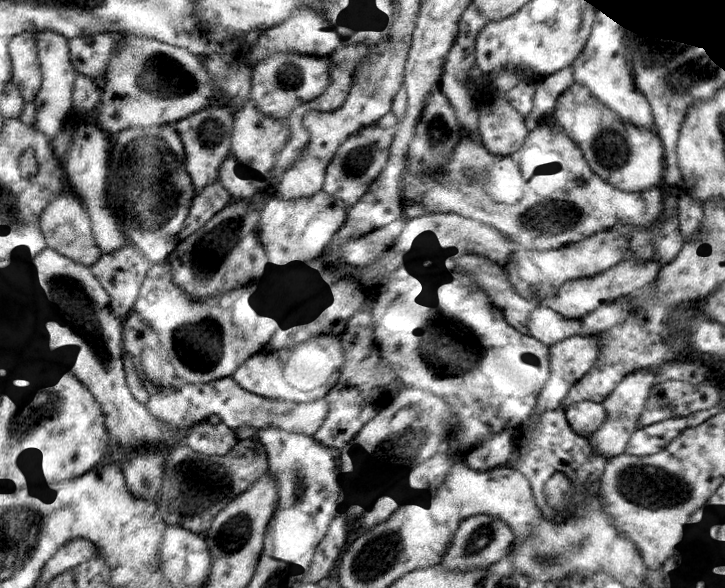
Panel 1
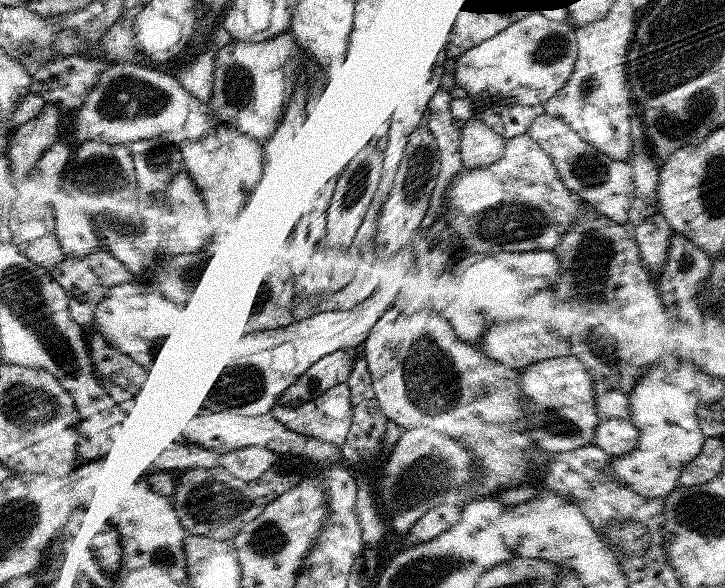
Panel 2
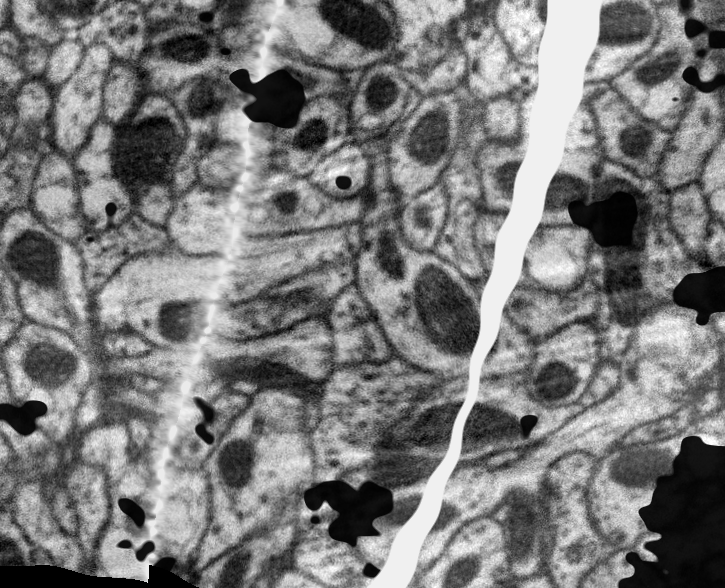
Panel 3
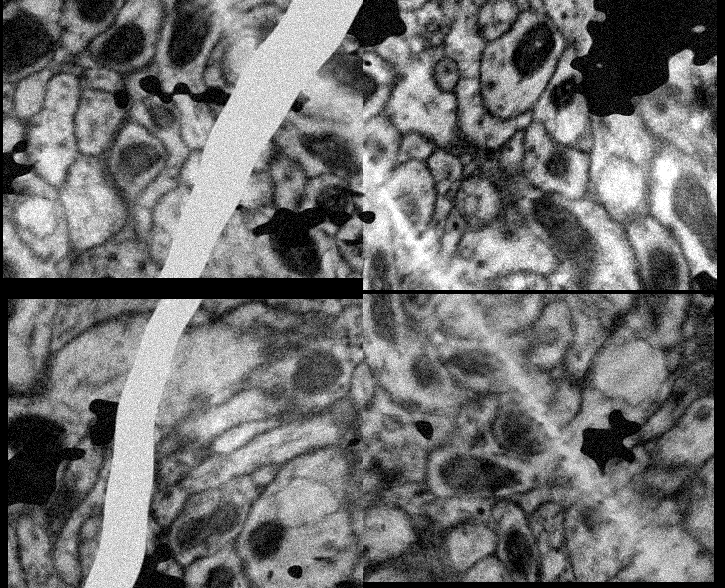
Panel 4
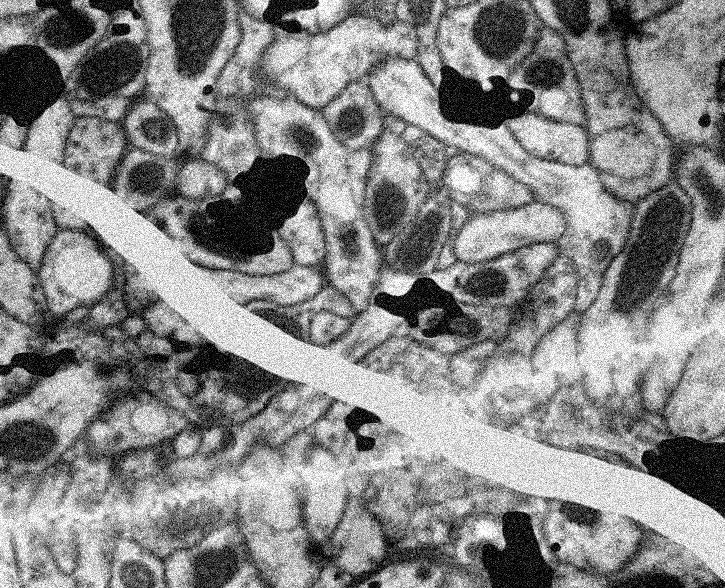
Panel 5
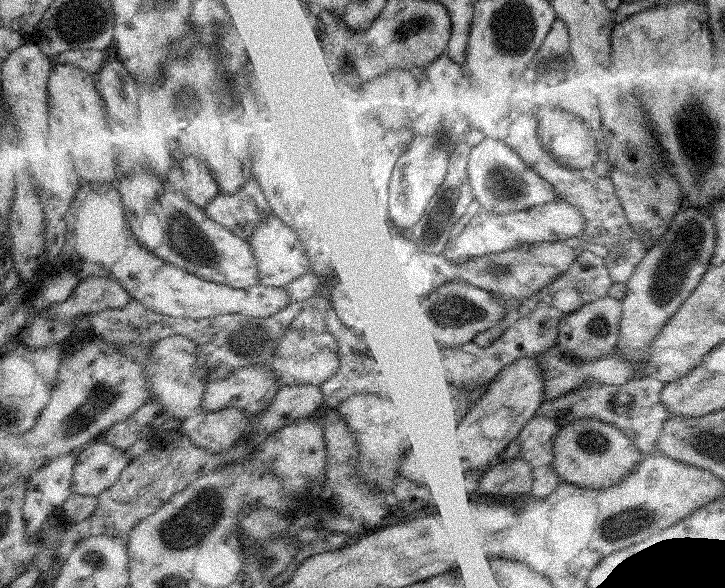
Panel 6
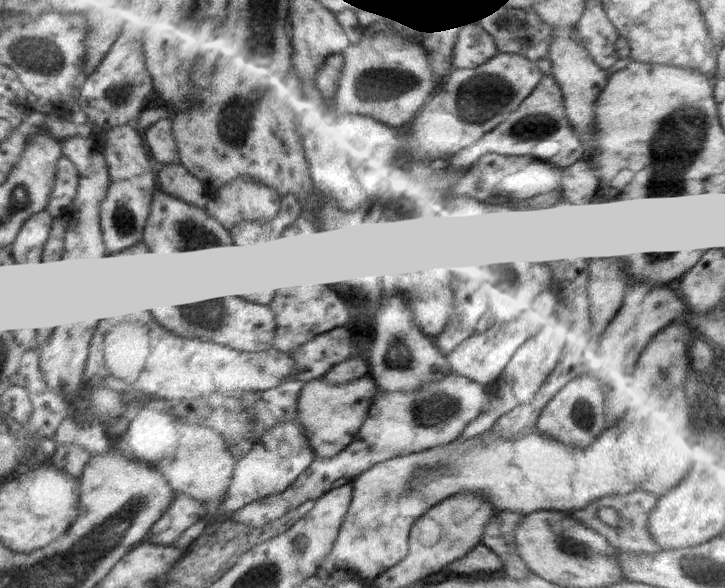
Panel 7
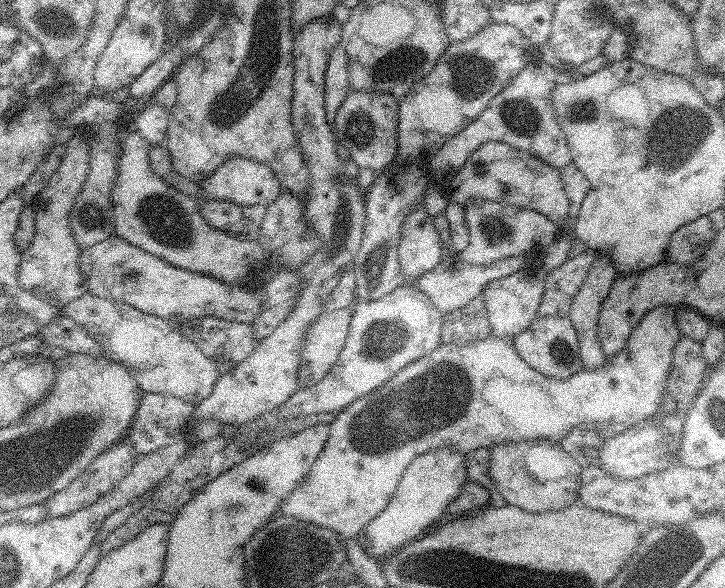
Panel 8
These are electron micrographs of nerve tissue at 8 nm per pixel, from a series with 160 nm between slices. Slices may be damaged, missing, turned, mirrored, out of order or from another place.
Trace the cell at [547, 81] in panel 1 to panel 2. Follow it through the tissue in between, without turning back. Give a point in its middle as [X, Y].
[517, 119]

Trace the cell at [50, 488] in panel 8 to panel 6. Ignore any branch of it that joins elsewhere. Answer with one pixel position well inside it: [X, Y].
[98, 388]

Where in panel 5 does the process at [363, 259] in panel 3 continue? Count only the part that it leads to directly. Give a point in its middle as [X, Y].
[337, 180]

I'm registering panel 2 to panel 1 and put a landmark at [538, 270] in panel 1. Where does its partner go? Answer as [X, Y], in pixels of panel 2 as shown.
[498, 277]

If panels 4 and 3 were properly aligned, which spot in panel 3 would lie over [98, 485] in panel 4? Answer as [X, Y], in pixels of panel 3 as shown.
[107, 418]

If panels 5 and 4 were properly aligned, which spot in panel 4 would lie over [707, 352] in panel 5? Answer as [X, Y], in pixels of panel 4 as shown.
[703, 403]

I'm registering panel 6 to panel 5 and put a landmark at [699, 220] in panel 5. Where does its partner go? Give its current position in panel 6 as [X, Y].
[722, 234]

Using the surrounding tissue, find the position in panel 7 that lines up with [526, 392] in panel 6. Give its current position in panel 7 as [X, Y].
[500, 489]

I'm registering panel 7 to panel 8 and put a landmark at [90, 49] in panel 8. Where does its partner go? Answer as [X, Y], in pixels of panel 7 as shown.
[70, 79]

